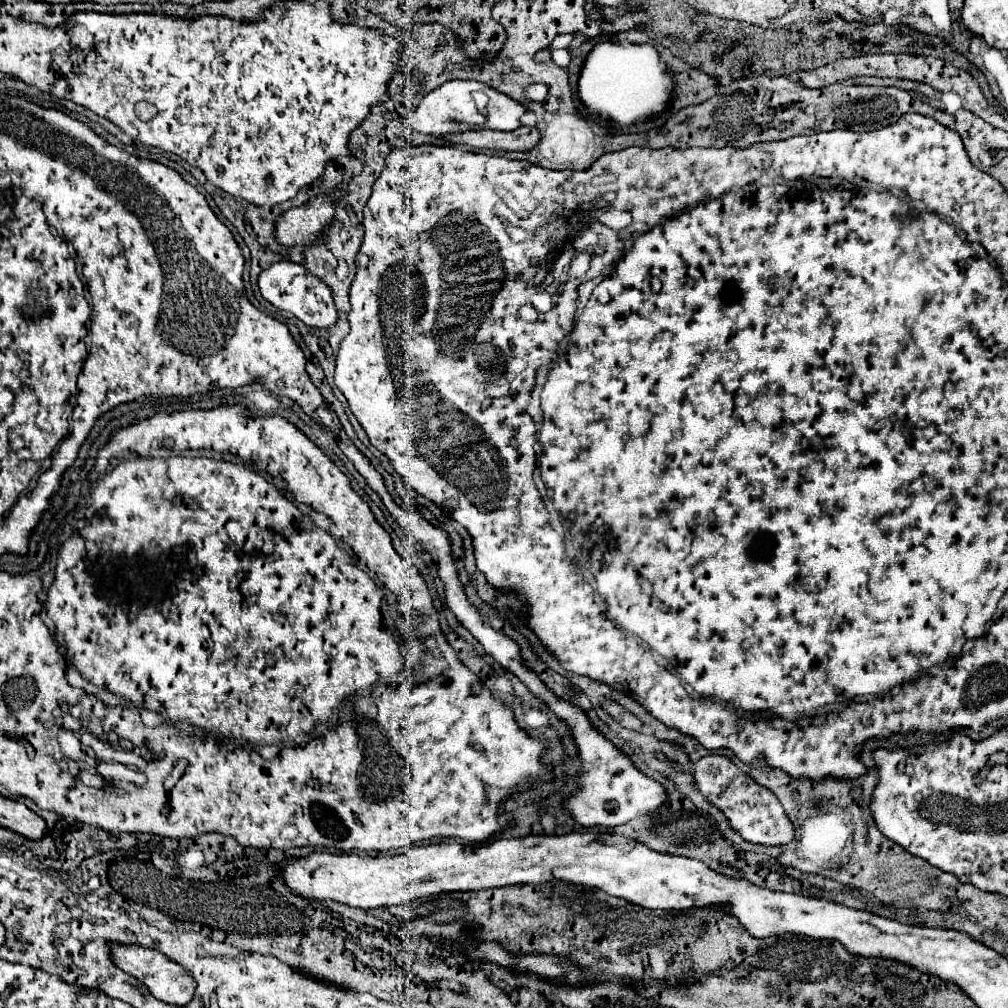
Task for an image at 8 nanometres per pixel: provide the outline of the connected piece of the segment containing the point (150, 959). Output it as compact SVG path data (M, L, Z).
M112 945L112 957L114 957L114 963L122 971L126 971L126 973L134 975L138 981L142 981L156 999L160 999L168 1005L174 1005L174 1007L184 1007L186 1003L192 1001L194 991L196 991L196 983L192 981L192 975L188 973L188 969L184 969L176 961L168 959L164 953L160 953L156 949L148 949L148 947L138 947L138 945Z

